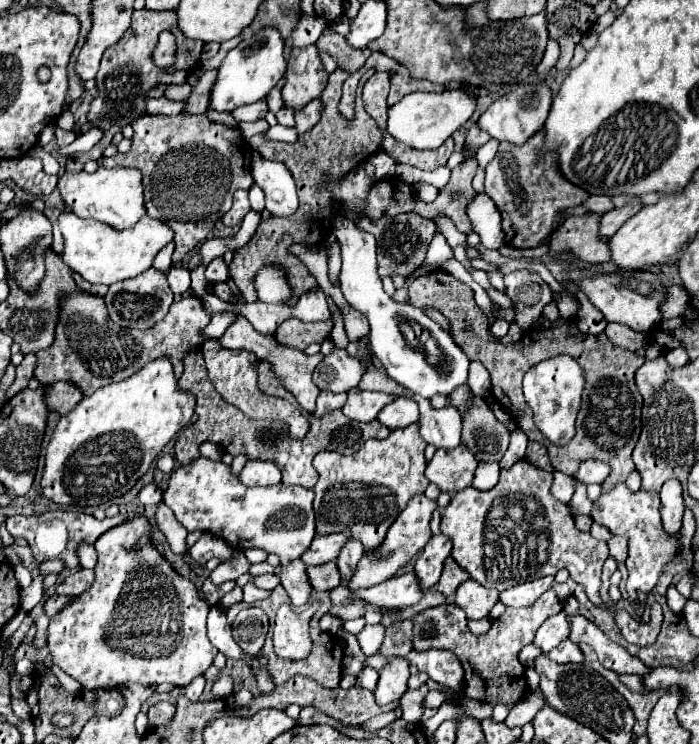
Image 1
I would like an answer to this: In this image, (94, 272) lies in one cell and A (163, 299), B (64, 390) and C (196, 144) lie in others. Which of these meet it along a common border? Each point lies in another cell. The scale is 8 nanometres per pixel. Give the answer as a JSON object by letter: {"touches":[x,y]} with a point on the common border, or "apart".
{"A":{"touches":[130,277]},"B":"apart","C":{"touches":[163,222]}}

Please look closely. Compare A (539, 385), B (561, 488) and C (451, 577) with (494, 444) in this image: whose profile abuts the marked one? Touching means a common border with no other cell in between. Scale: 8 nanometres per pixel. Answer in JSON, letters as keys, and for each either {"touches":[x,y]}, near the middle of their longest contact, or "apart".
{"A":"apart","B":"apart","C":"apart"}

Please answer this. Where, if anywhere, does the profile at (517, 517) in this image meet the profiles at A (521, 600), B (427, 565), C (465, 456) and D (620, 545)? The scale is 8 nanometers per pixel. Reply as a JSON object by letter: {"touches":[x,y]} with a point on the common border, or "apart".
{"A":{"touches":[526,581]},"B":{"touches":[449,541]},"C":{"touches":[463,488]},"D":{"touches":[608,548]}}

